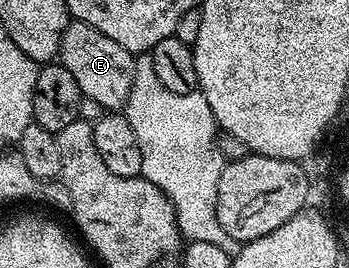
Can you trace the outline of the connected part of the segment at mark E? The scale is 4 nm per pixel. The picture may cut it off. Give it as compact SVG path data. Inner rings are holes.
M72 19L61 34L57 60L65 66L65 70L69 70L69 74L73 74L80 93L86 99L88 96L93 103L100 104L103 110L119 110L126 105L129 90L133 86L135 56L117 46L113 38L105 38L101 30L93 30L93 26Z

